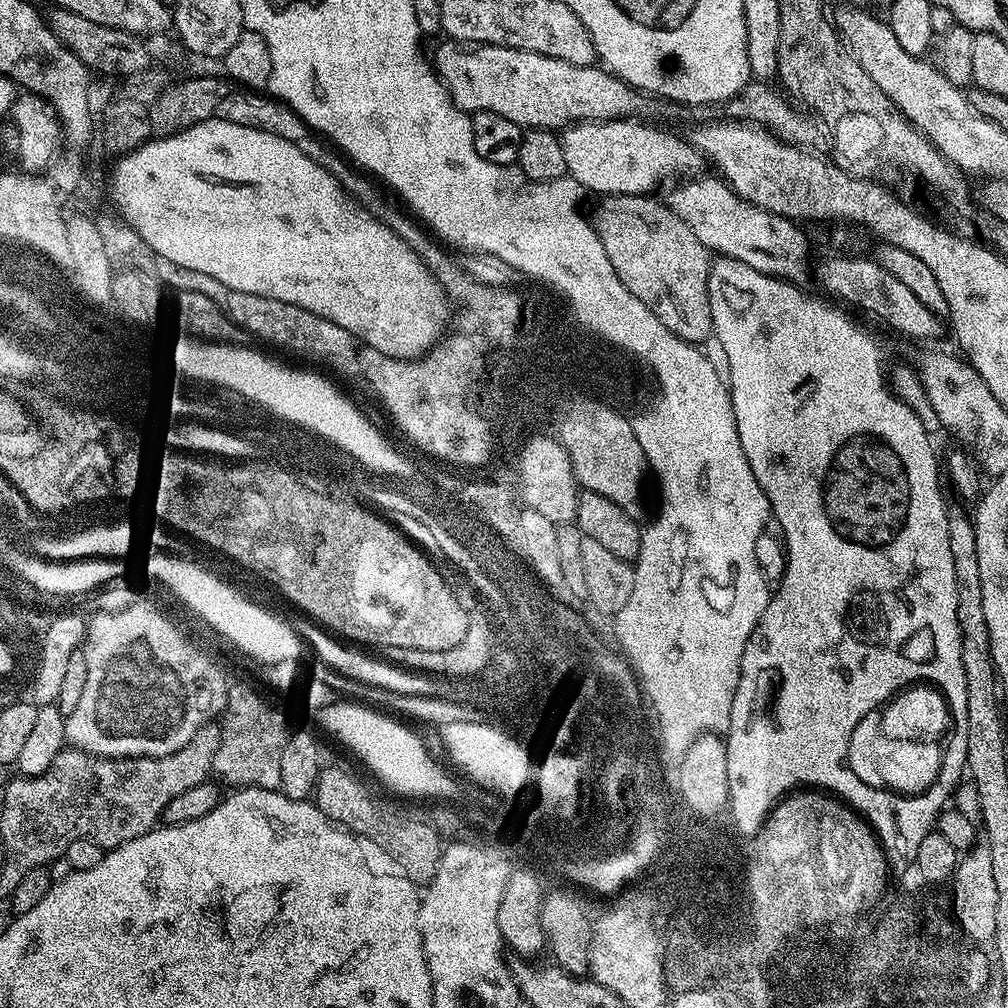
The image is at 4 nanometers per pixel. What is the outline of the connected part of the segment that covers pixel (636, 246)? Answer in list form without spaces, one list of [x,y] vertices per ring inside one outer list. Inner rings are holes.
[[[652,194],[643,196],[604,196],[601,204],[596,208],[594,223],[596,233],[606,246],[606,258],[610,258],[610,266],[622,278],[626,290],[634,294],[680,340],[687,344],[703,345],[703,340],[713,335],[712,315],[710,314],[710,298],[708,297],[708,275],[712,269],[712,260],[706,246],[698,242],[694,230],[674,210],[670,210],[663,199],[655,200]]]

